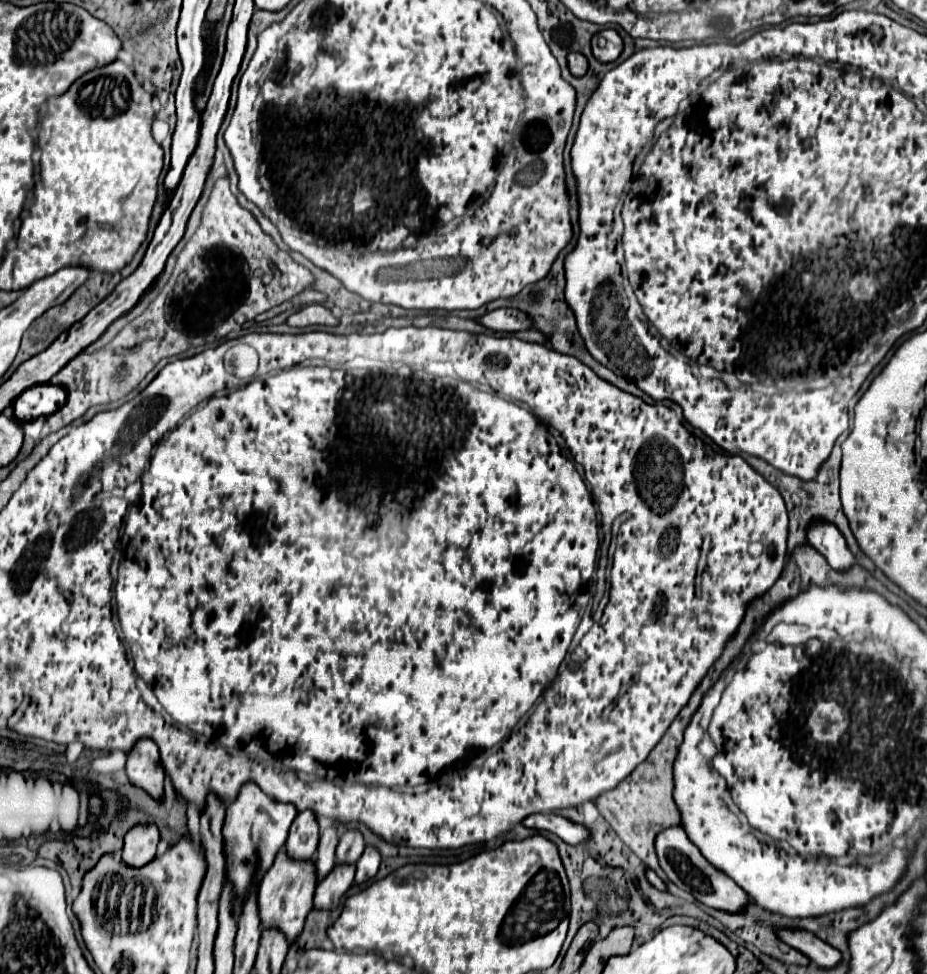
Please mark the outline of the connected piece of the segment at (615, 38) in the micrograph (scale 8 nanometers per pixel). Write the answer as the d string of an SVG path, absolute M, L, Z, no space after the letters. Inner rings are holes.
M603 29L603 31L599 31L595 35L595 39L593 39L593 55L599 61L611 63L611 61L615 61L621 55L621 51L623 51L623 39L619 37L619 33L615 29ZM599 37L605 37L607 39L607 45L605 47L599 47L597 45L597 39Z

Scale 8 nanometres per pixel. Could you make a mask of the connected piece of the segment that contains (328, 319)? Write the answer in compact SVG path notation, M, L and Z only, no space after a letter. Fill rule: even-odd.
M305 305L297 313L289 315L287 323L291 327L309 327L309 325L337 325L337 317L325 305Z

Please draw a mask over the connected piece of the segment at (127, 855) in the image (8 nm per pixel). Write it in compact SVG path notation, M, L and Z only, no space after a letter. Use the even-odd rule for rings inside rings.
M155 823L147 825L135 825L125 835L125 847L123 847L123 861L133 867L141 867L147 861L151 861L157 853L159 843L159 831Z

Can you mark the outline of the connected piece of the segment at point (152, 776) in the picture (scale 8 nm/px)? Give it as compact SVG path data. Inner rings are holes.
M139 741L139 745L135 745L135 749L127 755L127 777L135 787L149 793L155 801L163 799L165 773L153 741Z

